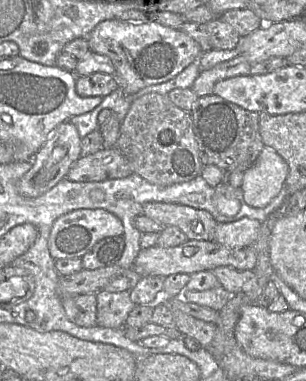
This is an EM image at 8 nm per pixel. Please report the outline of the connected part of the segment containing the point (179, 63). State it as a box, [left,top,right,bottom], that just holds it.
[87,20,203,96]

